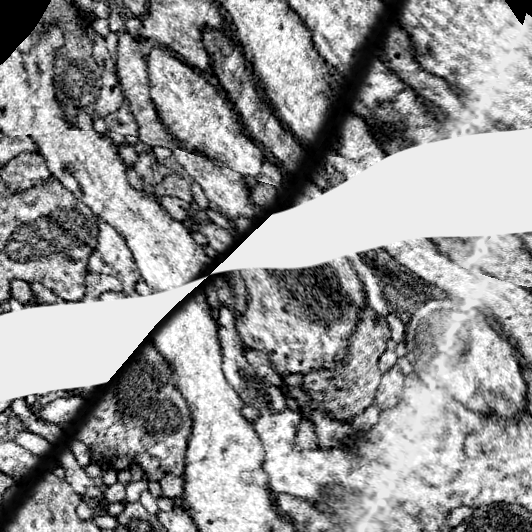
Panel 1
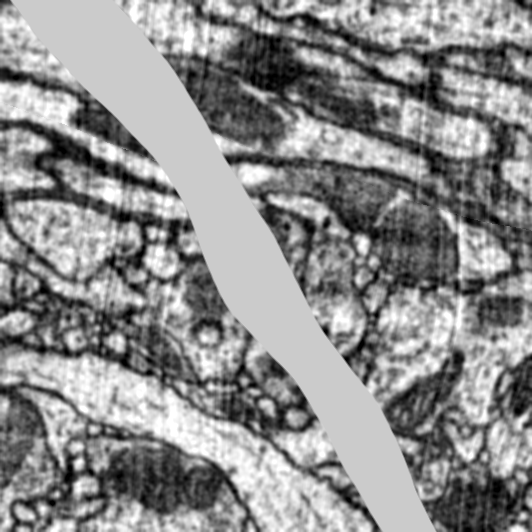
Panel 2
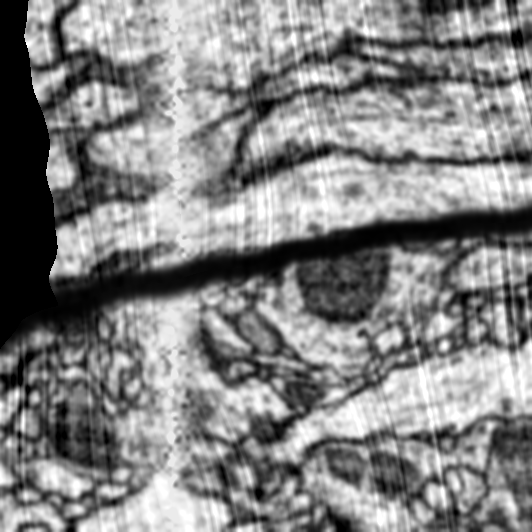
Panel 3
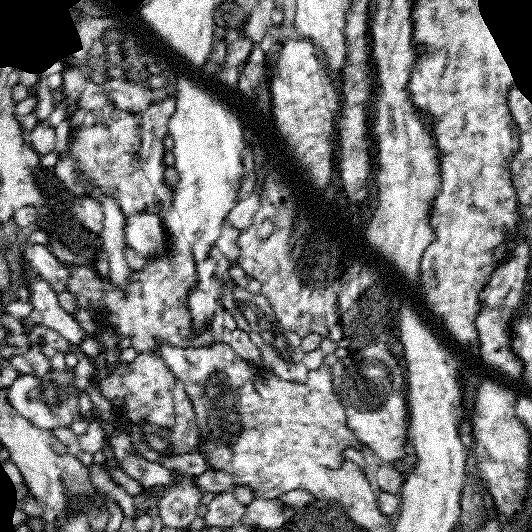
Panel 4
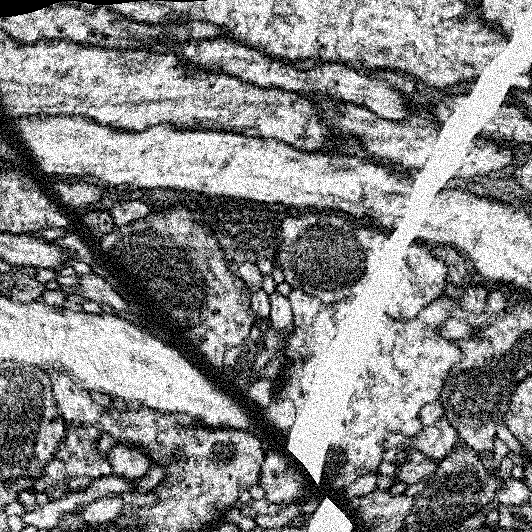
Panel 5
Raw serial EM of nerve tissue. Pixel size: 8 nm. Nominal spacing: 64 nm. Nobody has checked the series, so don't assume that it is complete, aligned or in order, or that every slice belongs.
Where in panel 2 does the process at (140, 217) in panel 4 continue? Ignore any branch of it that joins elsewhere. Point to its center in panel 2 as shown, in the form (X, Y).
(84, 487)

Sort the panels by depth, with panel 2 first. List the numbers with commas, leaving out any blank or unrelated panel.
2, 1, 3, 5, 4

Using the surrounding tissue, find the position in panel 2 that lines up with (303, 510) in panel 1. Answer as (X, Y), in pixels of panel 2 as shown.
(333, 474)

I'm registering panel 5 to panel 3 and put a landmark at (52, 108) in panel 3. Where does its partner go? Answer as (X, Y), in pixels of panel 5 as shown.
(531, 126)

